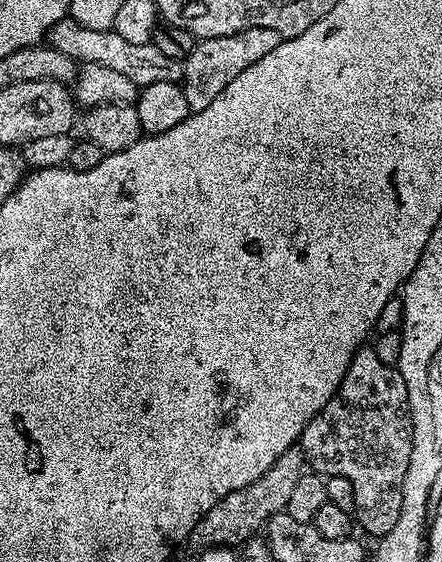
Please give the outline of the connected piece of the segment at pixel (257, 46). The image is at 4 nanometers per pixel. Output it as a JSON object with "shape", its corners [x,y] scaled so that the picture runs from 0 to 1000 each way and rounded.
{"shape":[[[552,50],[552,57],[534,57],[525,64],[441,73],[434,93],[416,105],[407,148],[416,171],[425,171],[425,192],[434,199],[471,192],[471,185],[480,185],[480,178],[489,178],[489,171],[507,164],[507,157],[552,128],[552,121],[570,121],[579,107],[606,100],[606,93],[640,73],[631,60],[615,57],[615,50]]]}

